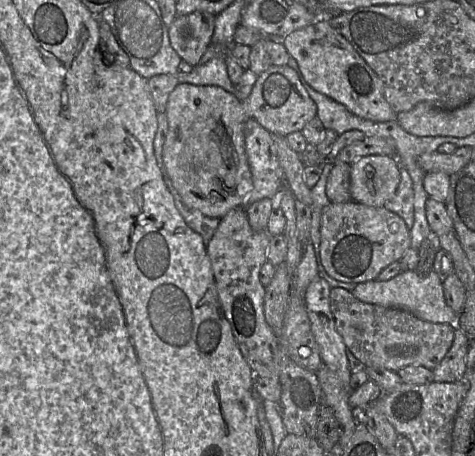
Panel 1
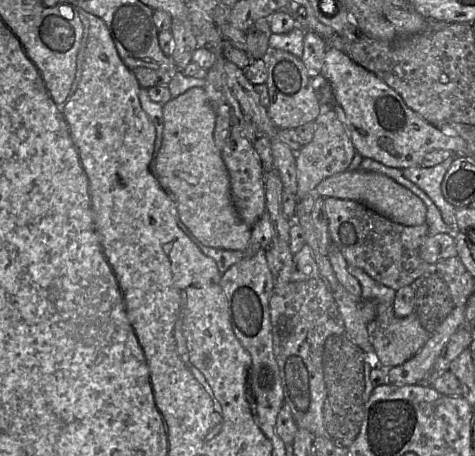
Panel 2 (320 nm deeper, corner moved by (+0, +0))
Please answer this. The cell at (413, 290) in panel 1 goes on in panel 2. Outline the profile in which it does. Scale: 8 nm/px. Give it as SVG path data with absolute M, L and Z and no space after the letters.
M384 304L376 305L376 317L367 325L367 331L378 361L385 368L397 366L411 358L423 347L430 335L420 324L415 312L399 318L395 316L393 306Z

